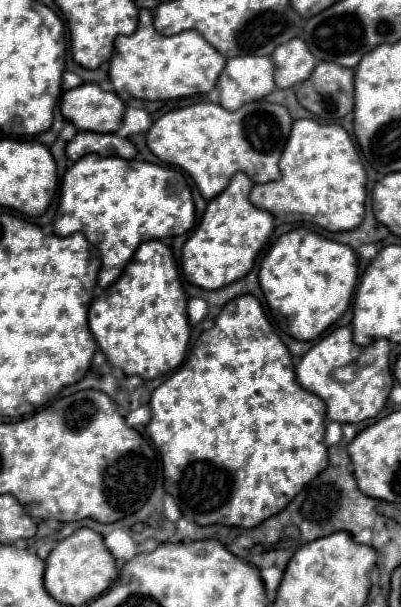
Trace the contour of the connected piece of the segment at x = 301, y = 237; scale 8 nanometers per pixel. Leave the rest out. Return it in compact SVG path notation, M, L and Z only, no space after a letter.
M300 226L282 234L268 250L258 280L268 306L284 316L284 332L296 340L314 340L350 306L358 280L358 258L350 246Z

